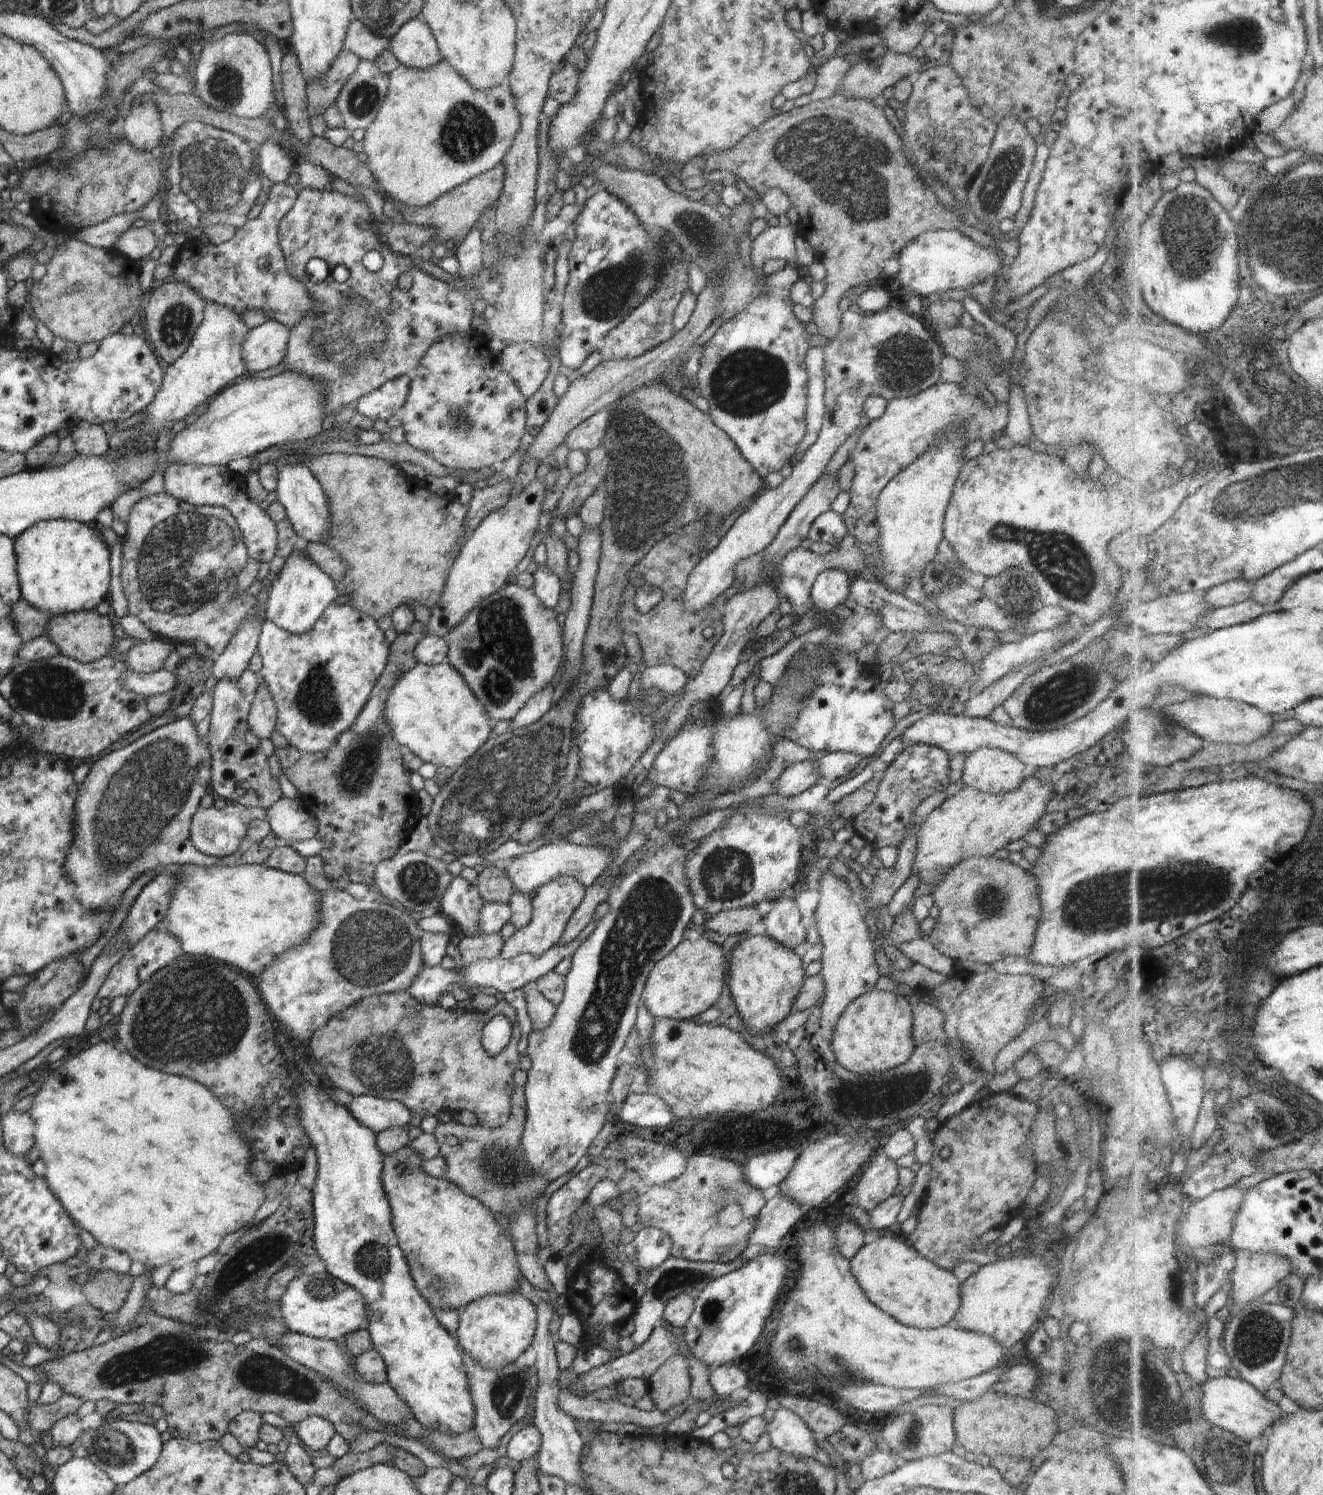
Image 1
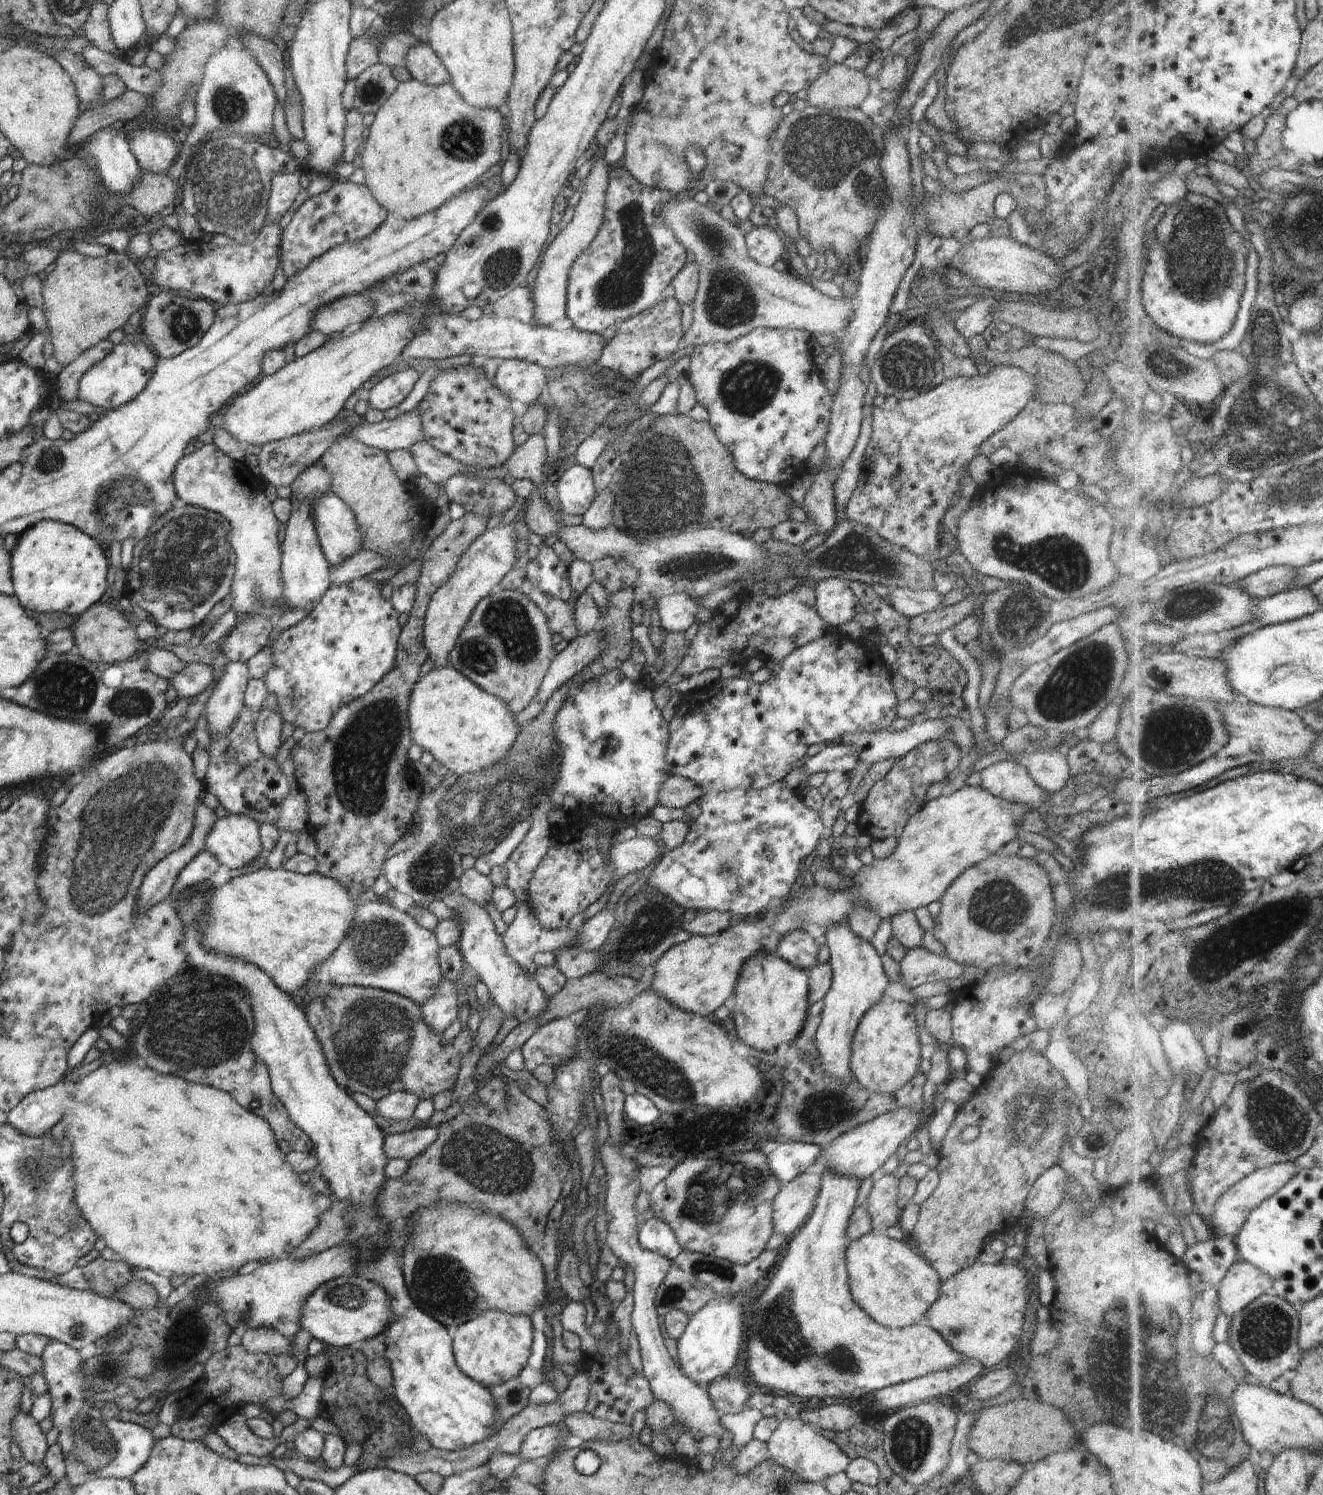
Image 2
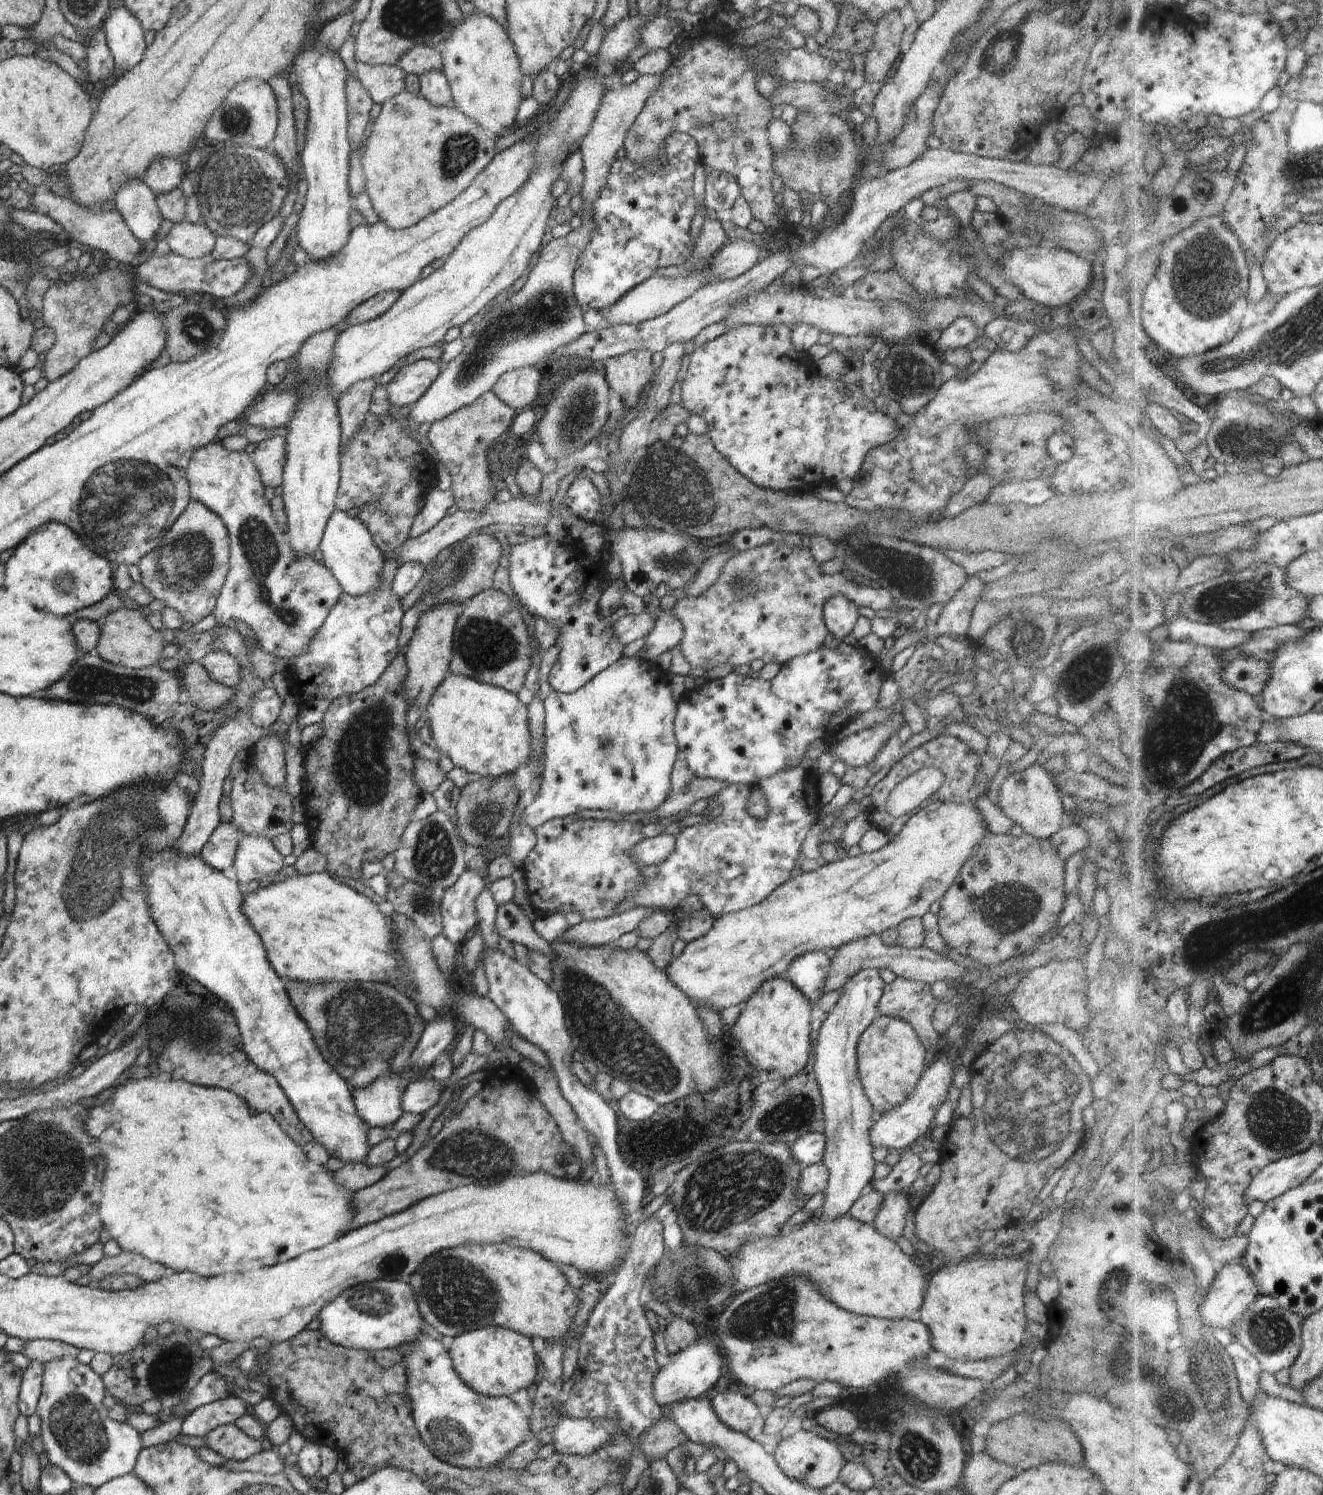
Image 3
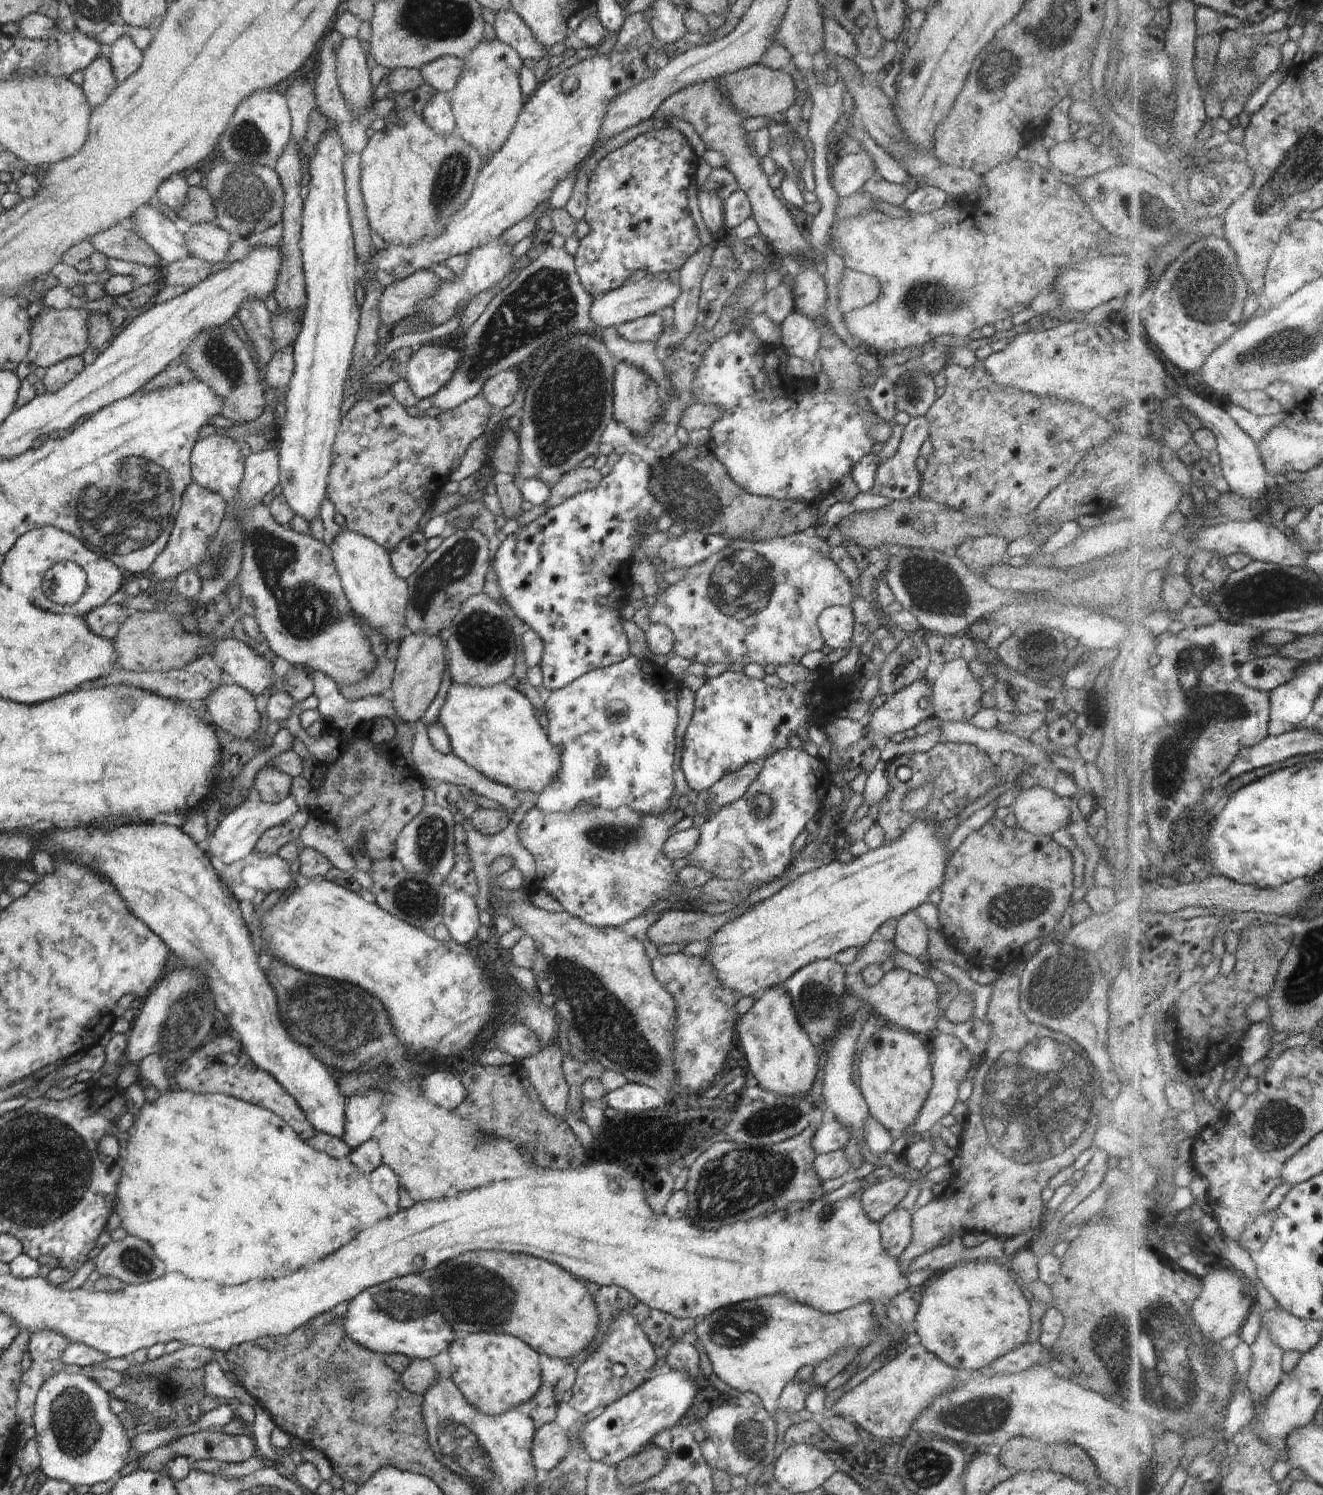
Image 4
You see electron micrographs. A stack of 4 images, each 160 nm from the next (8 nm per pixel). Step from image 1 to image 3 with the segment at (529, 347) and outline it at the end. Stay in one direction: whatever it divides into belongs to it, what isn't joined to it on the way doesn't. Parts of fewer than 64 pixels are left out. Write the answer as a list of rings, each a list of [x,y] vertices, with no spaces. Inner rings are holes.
[[[525,366],[505,372],[492,387],[492,392],[509,407],[519,412],[539,401],[538,385],[541,375],[536,368]]]

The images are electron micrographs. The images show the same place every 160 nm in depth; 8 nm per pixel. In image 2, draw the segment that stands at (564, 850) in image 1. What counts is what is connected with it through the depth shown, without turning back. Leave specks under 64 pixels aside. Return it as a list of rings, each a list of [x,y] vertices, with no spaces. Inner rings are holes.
[[[637,837],[611,846],[608,852],[614,869],[620,870],[620,878],[631,872],[642,871],[660,856],[660,846],[650,838]]]

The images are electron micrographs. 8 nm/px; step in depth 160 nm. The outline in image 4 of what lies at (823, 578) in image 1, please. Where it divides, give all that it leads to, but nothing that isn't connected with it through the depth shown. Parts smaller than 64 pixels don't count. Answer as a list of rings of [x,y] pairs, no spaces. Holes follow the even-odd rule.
[[[833,605],[820,614],[817,626],[826,646],[835,651],[848,648],[853,637],[855,622],[849,606]]]

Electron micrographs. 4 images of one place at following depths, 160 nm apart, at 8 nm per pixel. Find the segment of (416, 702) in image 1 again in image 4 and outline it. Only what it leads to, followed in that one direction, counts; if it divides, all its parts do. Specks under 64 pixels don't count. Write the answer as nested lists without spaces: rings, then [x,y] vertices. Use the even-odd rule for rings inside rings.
[[[452,682],[438,715],[440,728],[446,730],[454,756],[462,760],[467,766],[474,768],[483,776],[502,786],[512,788],[516,792],[534,792],[536,796],[548,788],[556,780],[560,770],[560,750],[548,740],[538,720],[539,712],[530,700],[515,686],[496,684],[494,686],[468,686]]]

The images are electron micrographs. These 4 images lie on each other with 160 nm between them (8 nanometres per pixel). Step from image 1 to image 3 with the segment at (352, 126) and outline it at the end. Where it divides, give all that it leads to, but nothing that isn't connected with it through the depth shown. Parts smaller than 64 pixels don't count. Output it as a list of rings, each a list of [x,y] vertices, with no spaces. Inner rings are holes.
[[[357,64],[356,76],[373,102],[384,104],[388,99],[405,90],[407,72],[397,65]]]

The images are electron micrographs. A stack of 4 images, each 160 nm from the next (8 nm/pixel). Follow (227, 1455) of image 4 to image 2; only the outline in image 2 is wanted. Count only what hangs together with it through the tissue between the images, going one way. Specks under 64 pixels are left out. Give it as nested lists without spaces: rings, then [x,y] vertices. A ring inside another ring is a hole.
[[[240,1412],[234,1413],[227,1420],[220,1422],[215,1433],[239,1455],[251,1454],[260,1458],[272,1456],[279,1444],[277,1440],[267,1442],[253,1434],[248,1427],[248,1419]]]

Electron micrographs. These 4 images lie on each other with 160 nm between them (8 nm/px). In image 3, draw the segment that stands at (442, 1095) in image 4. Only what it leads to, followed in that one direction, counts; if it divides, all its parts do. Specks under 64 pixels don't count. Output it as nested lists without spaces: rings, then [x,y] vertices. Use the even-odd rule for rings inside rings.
[[[434,1078],[411,1082],[403,1094],[403,1111],[424,1115],[426,1111],[438,1104],[443,1091],[441,1082]]]

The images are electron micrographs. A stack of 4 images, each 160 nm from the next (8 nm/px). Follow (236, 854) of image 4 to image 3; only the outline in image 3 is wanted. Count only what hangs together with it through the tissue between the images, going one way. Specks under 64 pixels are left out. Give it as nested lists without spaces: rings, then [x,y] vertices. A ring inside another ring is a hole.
[[[233,822],[221,823],[202,848],[200,858],[215,870],[223,871],[234,865],[235,855],[244,834]]]

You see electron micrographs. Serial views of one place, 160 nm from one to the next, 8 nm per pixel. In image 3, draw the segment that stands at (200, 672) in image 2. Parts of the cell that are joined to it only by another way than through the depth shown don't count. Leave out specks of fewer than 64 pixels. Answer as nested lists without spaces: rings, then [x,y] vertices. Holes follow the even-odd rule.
[[[212,651],[200,659],[199,663],[216,682],[227,687],[240,684],[243,678],[239,660],[224,651]]]

